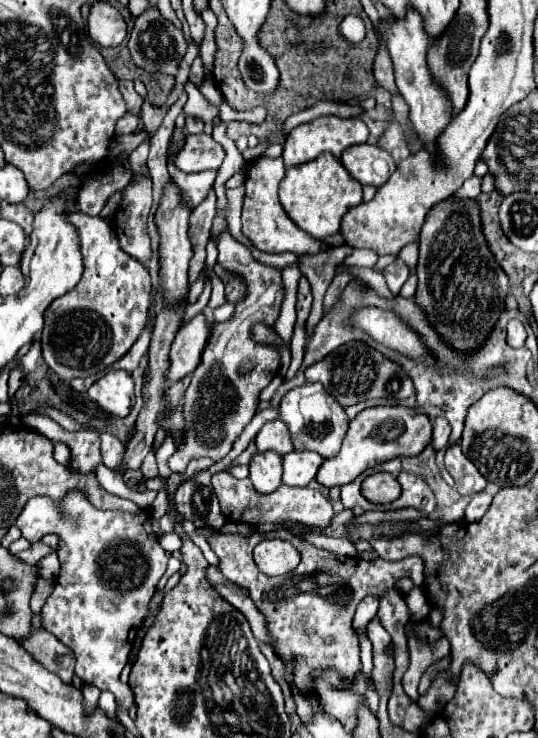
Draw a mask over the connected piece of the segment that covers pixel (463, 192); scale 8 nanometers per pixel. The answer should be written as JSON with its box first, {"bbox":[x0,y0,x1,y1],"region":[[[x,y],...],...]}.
{"bbox":[454,175,481,200],"region":[[[473,175],[464,182],[462,188],[454,194],[454,197],[459,200],[465,200],[466,198],[475,199],[481,192],[481,177]]]}

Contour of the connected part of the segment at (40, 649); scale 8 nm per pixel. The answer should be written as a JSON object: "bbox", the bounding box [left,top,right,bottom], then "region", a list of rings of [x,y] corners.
{"bbox":[22,630,74,682],"region":[[[32,630],[30,640],[22,640],[22,646],[32,652],[42,664],[56,672],[62,680],[70,682],[74,674],[74,652],[66,648],[62,642],[58,642],[50,632],[44,630]]]}

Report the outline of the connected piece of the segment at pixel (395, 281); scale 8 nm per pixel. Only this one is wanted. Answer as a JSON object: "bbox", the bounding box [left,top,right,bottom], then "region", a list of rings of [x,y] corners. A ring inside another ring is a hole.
{"bbox":[382,258,410,294],"region":[[[396,258],[384,272],[382,272],[384,276],[386,276],[386,282],[388,282],[388,288],[394,292],[394,294],[398,294],[400,292],[400,288],[404,286],[404,282],[408,280],[408,274],[410,274],[410,268],[400,260],[400,258]]]}

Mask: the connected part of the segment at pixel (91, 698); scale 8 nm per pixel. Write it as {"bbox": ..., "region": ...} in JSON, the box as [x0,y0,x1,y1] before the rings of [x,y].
{"bbox":[82,684,100,712],"region":[[[84,684],[84,690],[82,692],[84,692],[84,708],[86,708],[86,712],[94,710],[96,708],[96,702],[100,698],[100,688],[94,688],[90,684]]]}

